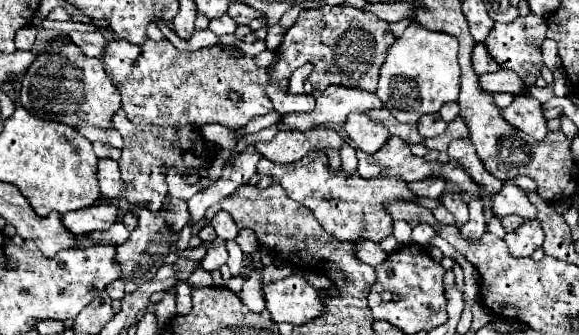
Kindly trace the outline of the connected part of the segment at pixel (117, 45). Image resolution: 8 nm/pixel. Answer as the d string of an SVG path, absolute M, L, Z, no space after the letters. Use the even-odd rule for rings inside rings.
M147 37L143 45L117 39L107 43L103 67L121 93L121 109L133 123L163 127L219 123L229 129L241 129L251 117L273 109L263 91L263 85L269 81L267 69L257 67L253 57L227 45L179 51L169 39L153 41ZM229 91L241 95L241 105L229 101Z

